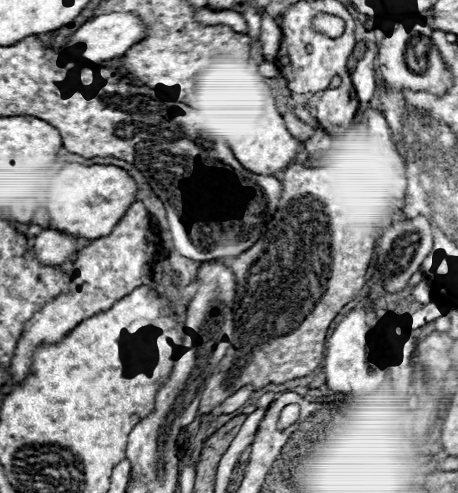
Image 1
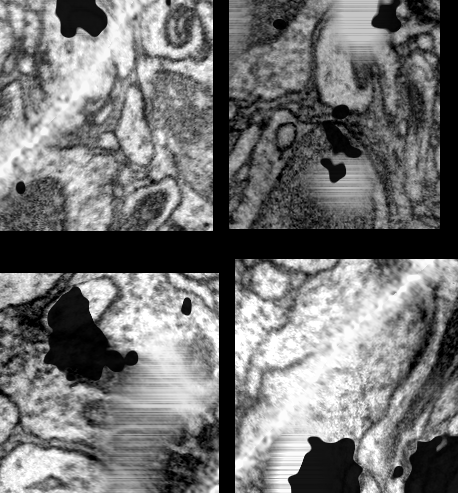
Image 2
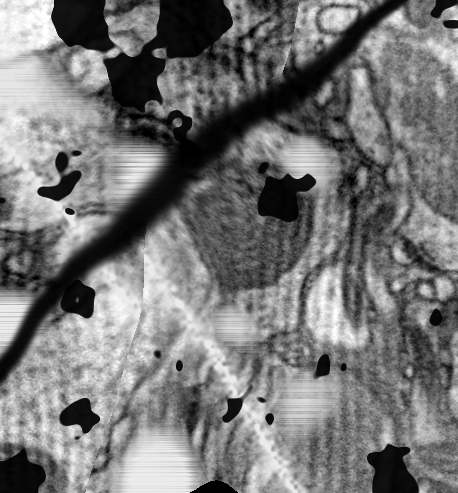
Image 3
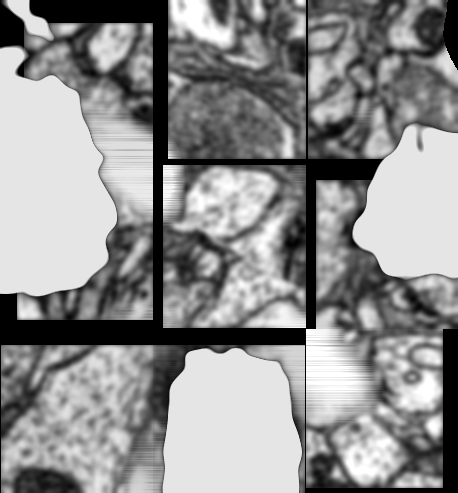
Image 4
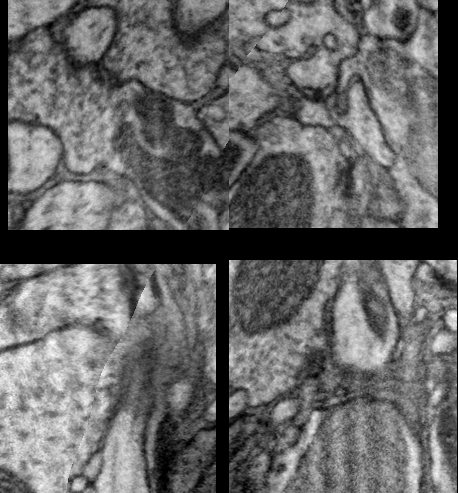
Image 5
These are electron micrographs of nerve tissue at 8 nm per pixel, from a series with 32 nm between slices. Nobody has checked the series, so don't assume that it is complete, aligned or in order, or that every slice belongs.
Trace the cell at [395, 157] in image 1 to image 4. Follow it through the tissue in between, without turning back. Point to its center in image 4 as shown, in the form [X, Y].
[379, 151]

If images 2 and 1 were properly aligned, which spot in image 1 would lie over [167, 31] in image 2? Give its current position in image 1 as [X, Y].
[405, 57]

